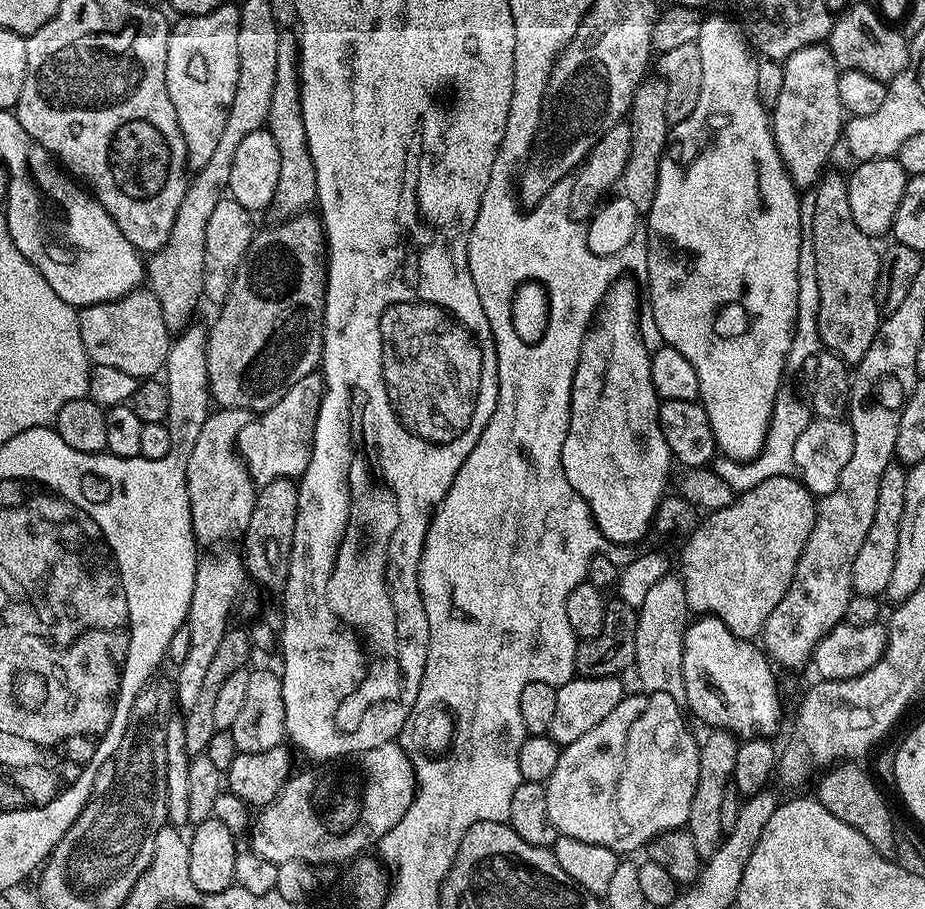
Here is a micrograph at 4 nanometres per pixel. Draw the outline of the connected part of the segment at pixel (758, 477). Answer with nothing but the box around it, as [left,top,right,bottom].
[714,390,814,494]

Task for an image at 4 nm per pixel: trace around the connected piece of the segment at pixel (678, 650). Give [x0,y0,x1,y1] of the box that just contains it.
[634,574,690,702]

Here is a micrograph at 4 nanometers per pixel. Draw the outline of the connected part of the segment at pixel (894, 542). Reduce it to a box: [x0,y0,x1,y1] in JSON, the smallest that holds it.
[852,462,906,597]

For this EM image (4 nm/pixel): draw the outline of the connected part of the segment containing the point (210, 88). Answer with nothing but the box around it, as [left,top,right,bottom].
[166,2,240,170]

